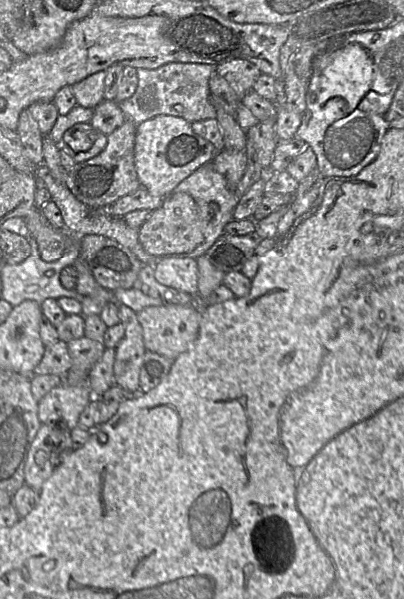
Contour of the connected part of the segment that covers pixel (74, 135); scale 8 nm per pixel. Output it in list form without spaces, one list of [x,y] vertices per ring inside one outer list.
[[[77,123],[65,131],[62,142],[56,145],[75,161],[82,162],[103,151],[107,141],[107,135],[96,130],[90,123]]]

